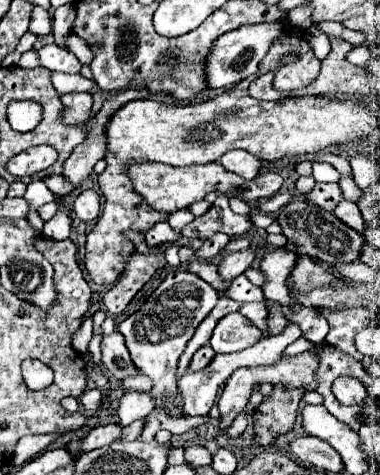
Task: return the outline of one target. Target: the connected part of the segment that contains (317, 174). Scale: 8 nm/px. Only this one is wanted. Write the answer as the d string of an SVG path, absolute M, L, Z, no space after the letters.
M314 162L314 166L312 166L312 176L314 176L316 182L338 182L340 172L338 172L332 164Z

